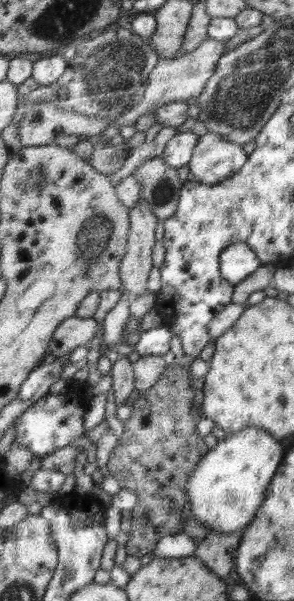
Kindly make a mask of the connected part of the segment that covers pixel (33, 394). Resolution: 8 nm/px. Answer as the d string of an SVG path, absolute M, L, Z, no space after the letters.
M59 357L53 363L42 364L41 367L37 367L37 370L29 374L20 387L19 400L36 401L44 397L49 387L58 379L61 379L63 368L65 369L66 367L65 363L61 363Z

